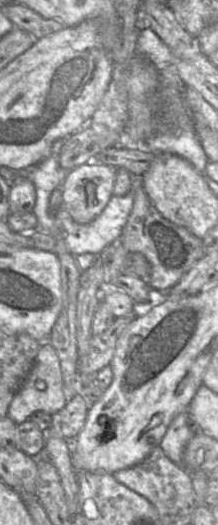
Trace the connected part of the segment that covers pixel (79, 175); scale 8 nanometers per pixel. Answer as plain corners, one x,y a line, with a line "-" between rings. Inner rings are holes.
89,162
66,174
61,184
63,208
79,224
94,220
113,196
116,168

